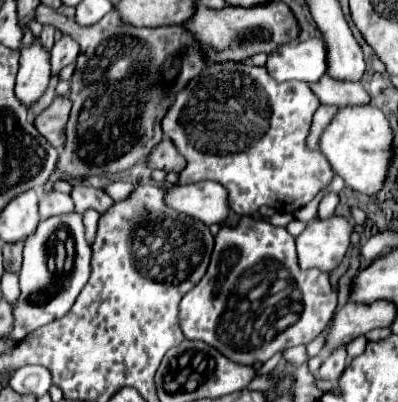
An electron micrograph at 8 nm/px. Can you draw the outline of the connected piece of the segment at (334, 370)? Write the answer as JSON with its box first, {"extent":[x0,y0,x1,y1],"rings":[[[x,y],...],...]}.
{"extent":[316,346,348,382],"rings":[[[340,346],[336,348],[320,366],[320,370],[316,372],[316,378],[322,378],[322,380],[330,380],[330,382],[336,382],[340,378],[340,374],[344,372],[348,364],[348,356],[346,356],[346,348]]]}

